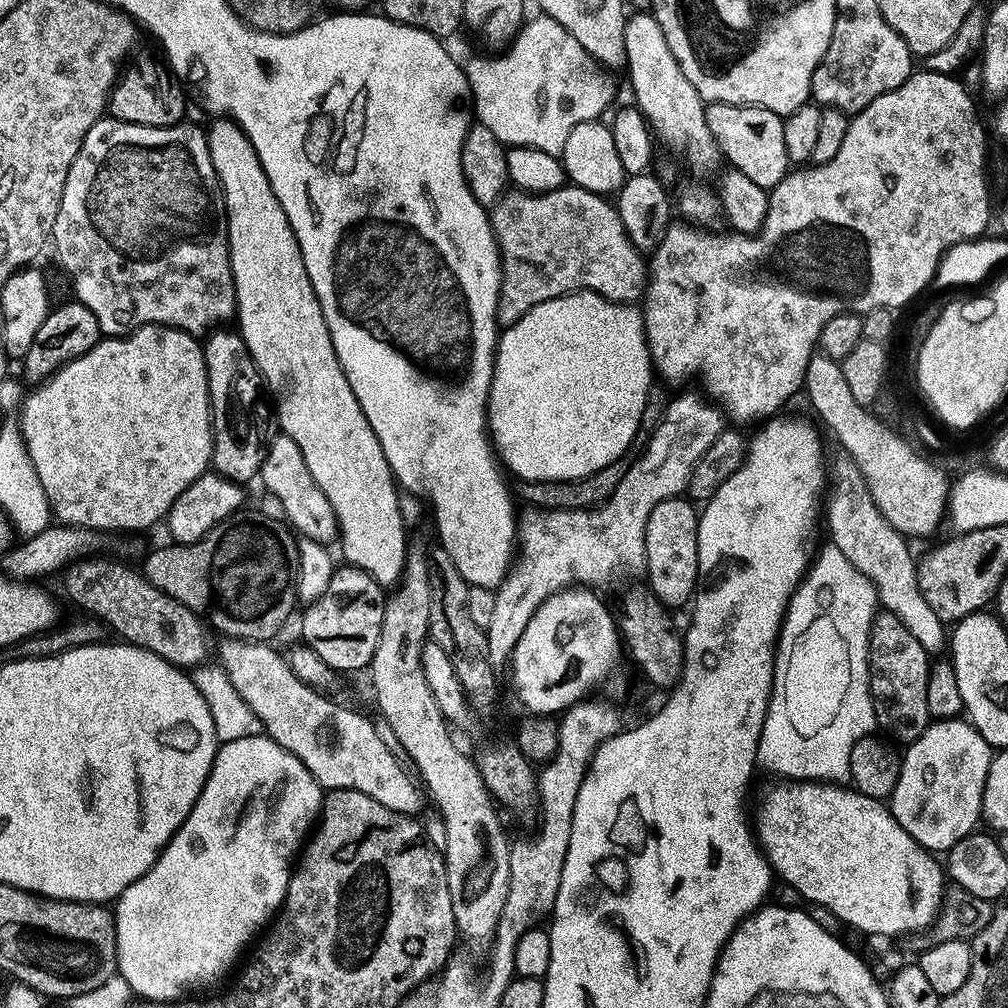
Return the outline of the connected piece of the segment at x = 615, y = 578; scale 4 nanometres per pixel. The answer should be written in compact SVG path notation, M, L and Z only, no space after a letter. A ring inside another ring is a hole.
M684 392L669 402L660 425L653 430L652 437L644 448L644 453L633 459L626 476L602 504L593 508L547 510L528 506L519 513L516 522L518 551L496 592L494 614L490 626L486 629L492 665L507 665L511 661L512 652L518 646L518 638L522 638L522 630L526 630L530 618L536 613L540 603L553 592L569 586L601 590L600 588L606 587L607 584L618 583L620 576L626 575L627 572L636 576L647 569L646 522L650 518L650 510L654 510L658 502L677 499L687 489L688 483L692 481L694 466L700 461L702 454L710 450L714 438L718 438L718 434L726 428L726 420L721 409L711 399L697 392Z

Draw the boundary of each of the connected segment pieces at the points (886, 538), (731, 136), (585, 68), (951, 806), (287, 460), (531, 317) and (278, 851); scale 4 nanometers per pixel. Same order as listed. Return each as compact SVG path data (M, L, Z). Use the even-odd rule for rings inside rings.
M848 458L841 459L833 468L831 465L830 491L826 496L826 528L828 524L831 543L842 550L850 564L872 583L879 607L894 614L898 622L902 622L902 626L906 626L906 630L910 630L910 634L922 642L929 654L936 654L943 644L945 647L946 624L938 618L938 614L934 614L930 602L922 598L916 577L917 561L914 556L912 560L909 541L896 532L879 512L858 466Z
M708 104L704 110L704 117L721 157L731 167L746 174L750 182L762 186L765 190L771 190L788 175L790 165L782 135L783 116L774 114L774 110L749 104Z
M536 14L536 17L529 19L527 23L521 27L517 32L515 39L511 41L509 50L505 56L500 56L497 60L483 60L480 56L472 56L468 61L463 61L462 67L464 69L464 76L468 79L468 91L470 93L470 104L476 107L475 119L482 126L486 126L490 130L494 130L494 134L500 143L505 146L515 147L530 147L537 148L540 151L551 152L553 154L560 154L566 143L566 138L570 135L570 130L577 126L579 123L584 123L587 120L595 120L597 116L602 113L604 107L613 103L612 92L608 89L608 80L604 76L599 76L596 73L598 70L597 65L594 63L591 56L582 46L578 46L578 38L574 38L574 34L570 34L566 31L561 24L554 18L543 14Z
M933 721L903 753L899 778L890 797L892 816L927 850L946 852L969 835L981 819L981 800L993 755L991 745L971 721Z
M283 434L273 435L267 445L264 464L260 468L258 476L259 479L264 479L266 492L282 502L287 523L301 537L327 546L337 539L338 529L334 510L330 506L326 494L322 494L322 490L318 490L318 482L314 482L314 478L310 478L310 470L306 470L302 450L298 450L298 442L294 442Z
M571 292L569 296L559 296L558 298L550 298L550 302L542 302L538 306L534 306L534 310L530 310L526 314L522 314L520 320L513 324L507 325L499 333L498 343L496 346L496 365L492 368L492 385L488 391L488 431L490 439L494 445L495 451L498 453L499 459L503 461L509 469L516 468L516 472L521 476L521 481L533 480L574 480L583 476L594 474L595 471L602 470L608 463L612 463L627 453L632 447L632 439L636 436L636 431L640 428L640 419L644 416L644 407L648 404L648 387L654 381L654 369L652 366L652 356L648 353L648 339L644 333L644 318L639 307L632 304L617 304L614 300L607 300L605 296L600 296L597 292Z
M267 734L226 741L217 747L216 757L204 783L202 794L198 794L198 802L194 802L186 822L182 822L182 826L172 835L170 842L160 851L160 857L156 859L154 866L150 866L150 870L146 870L146 874L142 874L142 878L138 878L138 882L126 886L126 890L114 904L118 974L129 983L131 991L137 997L141 996L141 1001L167 1000L175 1002L185 994L195 993L192 992L195 988L210 987L219 976L227 974L228 967L239 958L240 951L244 947L247 949L253 943L257 933L280 911L288 889L288 879L292 876L294 861L297 859L306 837L313 831L314 825L317 823L321 803L322 789L319 782L310 774L310 770L306 770L306 766L302 766L302 762L298 762L298 758L294 758L294 754L282 750L282 746L278 746L278 742L274 742Z

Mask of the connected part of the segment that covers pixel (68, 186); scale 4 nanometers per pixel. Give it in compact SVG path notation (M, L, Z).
M101 118L94 126L90 126L70 166L70 174L66 174L66 182L62 186L62 202L54 218L50 244L51 247L56 247L56 256L60 259L60 264L72 279L72 288L76 291L73 292L75 299L84 304L86 310L94 314L94 318L98 318L98 326L105 337L126 336L135 328L141 328L147 324L165 324L200 338L217 326L227 325L224 323L235 317L236 291L228 253L228 218L224 215L224 196L220 193L220 183L216 177L214 162L207 156L208 138L205 129L195 128L188 123L179 122L163 128Z

